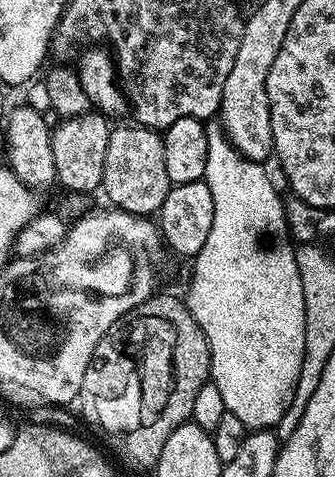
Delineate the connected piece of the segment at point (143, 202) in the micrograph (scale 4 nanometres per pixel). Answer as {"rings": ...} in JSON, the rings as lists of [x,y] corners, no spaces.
{"rings":[[[138,123],[112,128],[109,148],[105,150],[105,175],[101,193],[108,197],[114,208],[136,215],[158,214],[165,195],[169,195],[172,183],[165,171],[165,147],[163,137],[156,130]]]}

